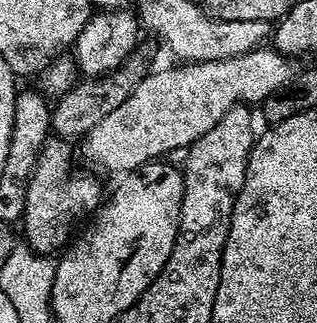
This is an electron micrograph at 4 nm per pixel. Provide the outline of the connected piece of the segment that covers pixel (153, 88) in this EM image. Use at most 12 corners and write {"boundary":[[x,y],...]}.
{"boundary":[[264,45],[143,80],[81,140],[126,173],[297,73]]}

